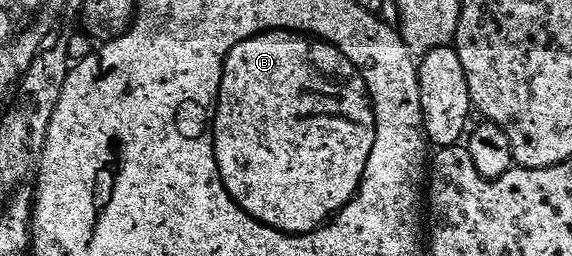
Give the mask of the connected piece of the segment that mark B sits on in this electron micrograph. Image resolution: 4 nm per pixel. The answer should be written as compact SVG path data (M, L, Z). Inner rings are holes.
M287 30L282 32L264 32L261 36L255 36L251 42L238 42L238 46L234 46L234 50L230 50L230 54L224 63L224 73L222 74L222 86L220 87L220 102L216 110L216 119L214 121L214 143L216 146L216 165L220 171L219 177L221 184L224 185L224 191L240 205L240 208L248 213L258 224L263 224L266 228L275 228L281 234L304 234L300 232L315 233L317 229L325 223L323 222L327 216L335 217L337 213L348 207L352 203L357 192L360 191L360 184L364 180L364 171L366 166L364 160L368 160L368 148L372 148L372 116L368 116L368 104L364 104L364 88L360 88L360 80L356 80L356 72L340 72L340 68L348 68L348 64L344 64L344 60L340 60L340 56L336 56L336 52L332 52L332 48L320 48L320 44L304 44L304 40L297 38L296 33ZM336 179L337 184L320 184L323 180Z

